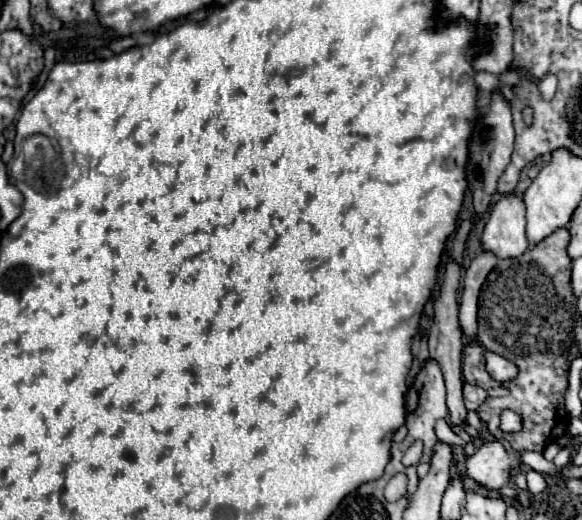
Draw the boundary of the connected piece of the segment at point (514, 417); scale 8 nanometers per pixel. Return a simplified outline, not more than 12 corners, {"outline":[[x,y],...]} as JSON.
{"outline":[[503,410],[499,430],[519,432],[523,418],[513,410]]}

